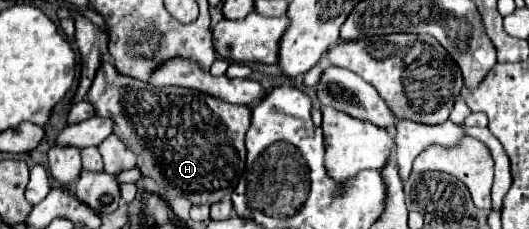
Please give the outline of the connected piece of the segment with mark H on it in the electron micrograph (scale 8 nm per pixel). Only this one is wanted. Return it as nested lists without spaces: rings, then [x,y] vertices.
[[[106,61],[102,63],[102,67],[94,77],[94,83],[88,91],[88,101],[96,105],[96,115],[110,117],[114,121],[114,133],[136,153],[138,167],[144,173],[144,177],[154,179],[166,191],[166,199],[182,195],[192,205],[218,203],[234,191],[236,181],[244,173],[246,165],[244,137],[252,117],[252,111],[246,105],[232,105],[220,101],[218,97],[200,93],[196,89],[154,87],[146,81],[138,81],[134,77],[118,73],[114,63]]]

